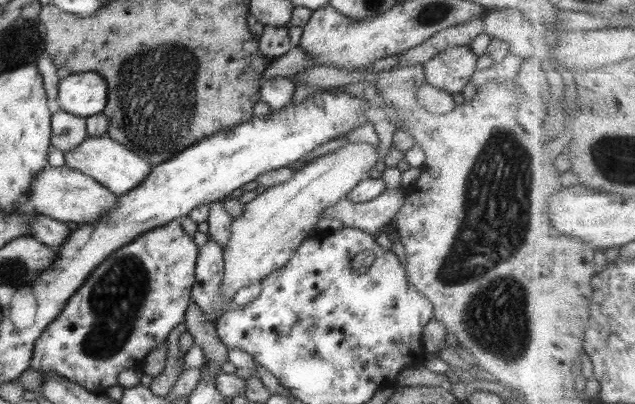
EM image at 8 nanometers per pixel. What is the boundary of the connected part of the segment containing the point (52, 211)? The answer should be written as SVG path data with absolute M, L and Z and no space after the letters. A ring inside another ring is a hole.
M48 165L31 183L28 206L39 214L44 214L59 222L76 222L79 225L99 220L117 204L118 196L93 180L90 176L67 166L54 168Z

